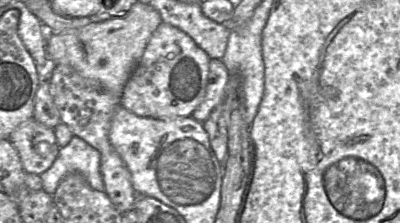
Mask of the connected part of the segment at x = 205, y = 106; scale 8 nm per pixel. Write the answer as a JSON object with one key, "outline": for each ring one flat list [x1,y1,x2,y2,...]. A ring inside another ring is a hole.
{"outline":[[210,59,205,96,191,117,204,123,212,110,221,103,229,80,230,74,222,59]]}

